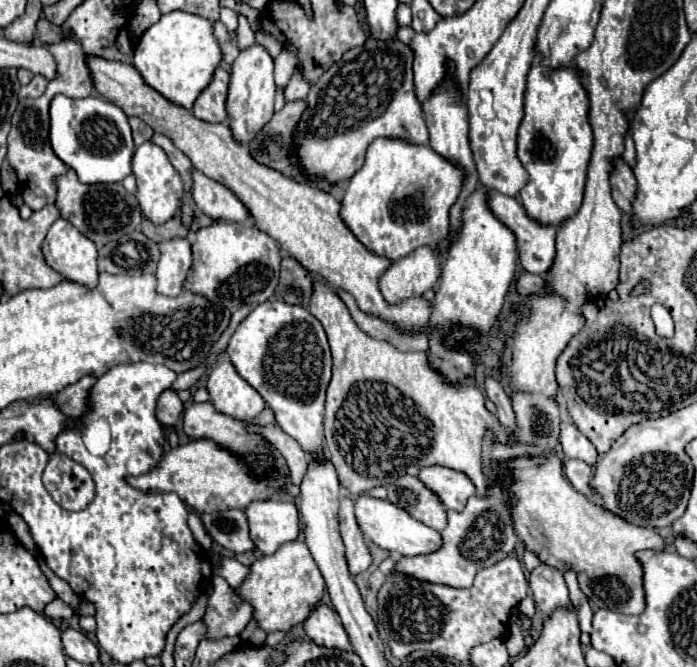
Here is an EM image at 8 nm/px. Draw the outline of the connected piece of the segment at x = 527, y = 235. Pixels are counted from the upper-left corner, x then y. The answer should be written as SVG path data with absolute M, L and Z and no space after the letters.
M497 190L491 192L489 206L491 206L493 214L495 214L503 224L507 224L507 226L513 230L513 234L517 236L517 248L519 248L521 266L523 266L527 272L531 272L531 274L541 274L541 276L545 276L547 270L551 270L553 260L555 260L555 230L557 230L557 228L551 226L551 224L541 224L541 222L533 220L533 218L525 212L525 208L523 208L521 202L517 202L517 200L511 198L511 196L505 196L505 194L497 192Z

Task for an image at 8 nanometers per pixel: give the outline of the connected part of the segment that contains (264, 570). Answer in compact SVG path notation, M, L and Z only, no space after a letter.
M293 540L285 542L275 554L263 556L251 564L251 574L247 580L237 588L239 596L253 604L259 626L269 634L275 630L289 630L295 624L307 620L311 610L323 598L325 580L307 548L305 542Z

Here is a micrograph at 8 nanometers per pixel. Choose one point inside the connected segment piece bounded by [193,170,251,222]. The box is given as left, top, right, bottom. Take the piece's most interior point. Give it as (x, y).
(217, 201)

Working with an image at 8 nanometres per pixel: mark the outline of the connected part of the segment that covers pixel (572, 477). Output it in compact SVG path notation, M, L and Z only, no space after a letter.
M563 460L563 468L565 468L565 476L569 478L569 482L573 484L573 488L585 496L591 496L595 500L601 498L601 494L597 490L593 490L589 486L591 478L593 478L593 468L587 466L585 462L579 460Z

